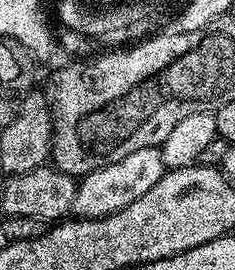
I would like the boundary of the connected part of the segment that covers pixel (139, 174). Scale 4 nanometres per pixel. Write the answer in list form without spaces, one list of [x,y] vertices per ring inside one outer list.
[[[161,148],[136,150],[116,163],[108,163],[81,178],[74,186],[72,213],[75,218],[96,221],[113,213],[119,213],[128,203],[136,203],[140,195],[145,195],[156,187],[156,183],[167,172],[162,162]]]

